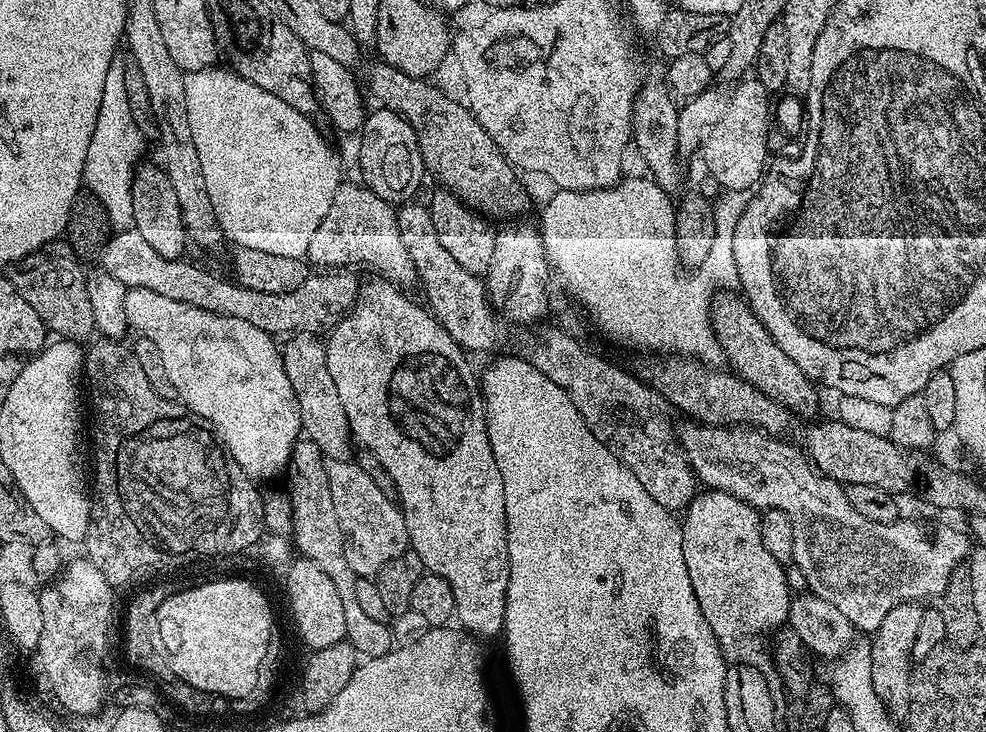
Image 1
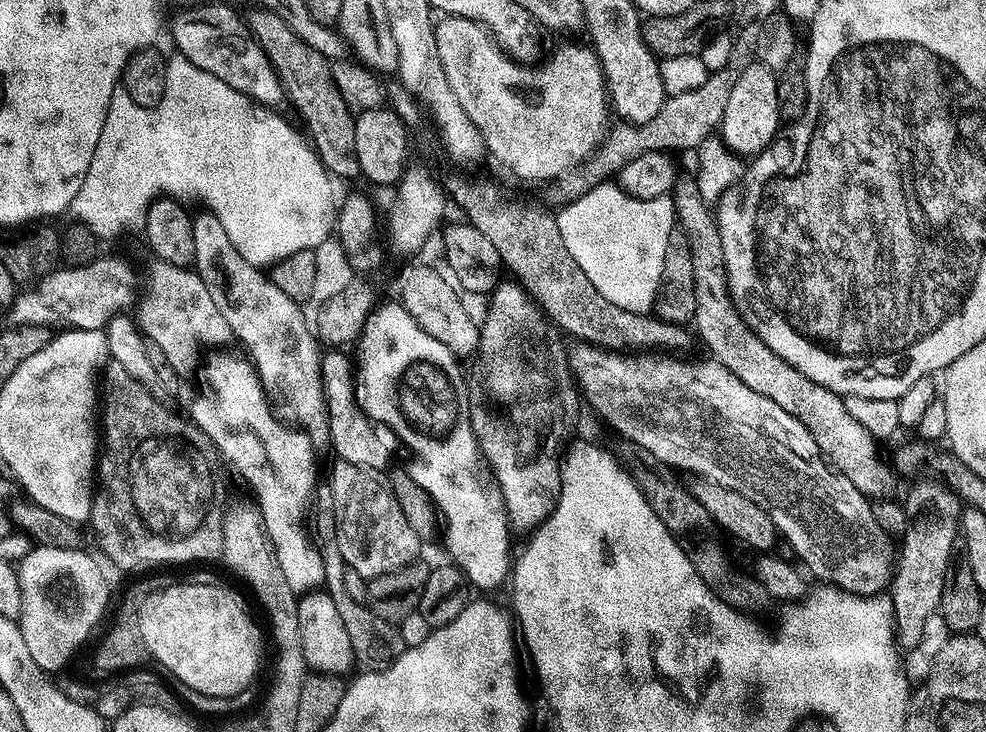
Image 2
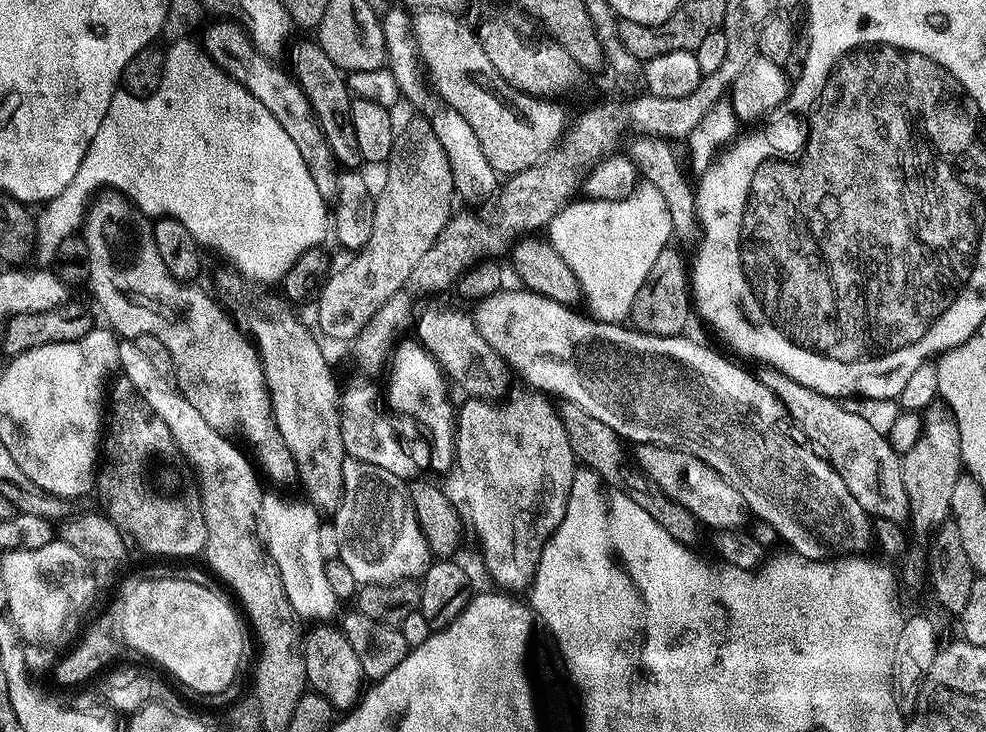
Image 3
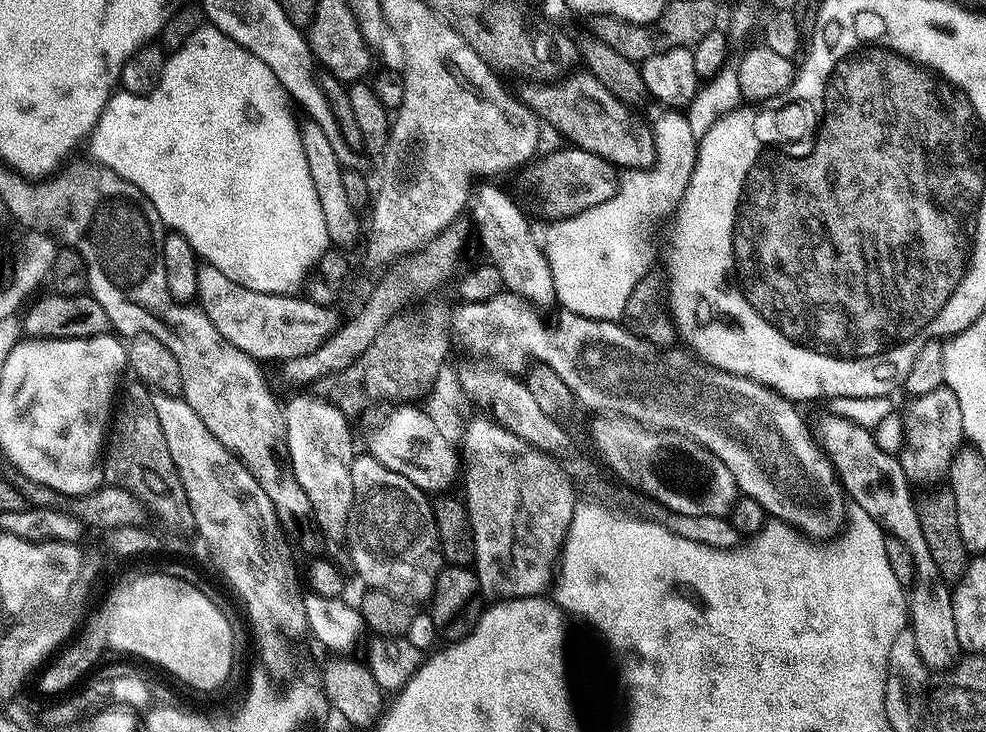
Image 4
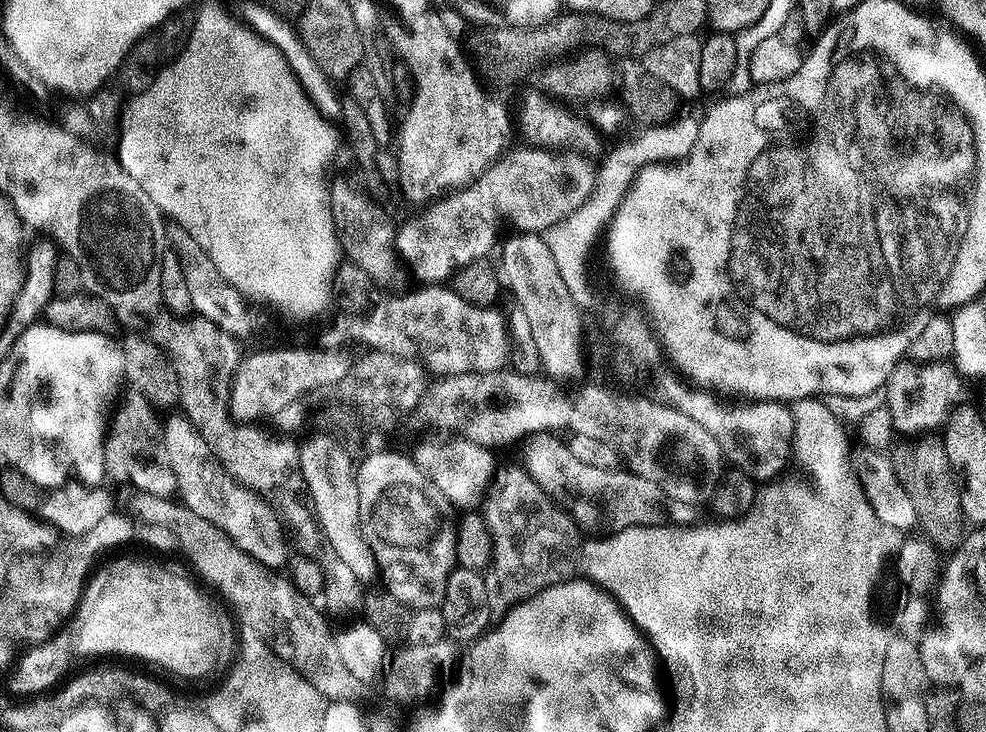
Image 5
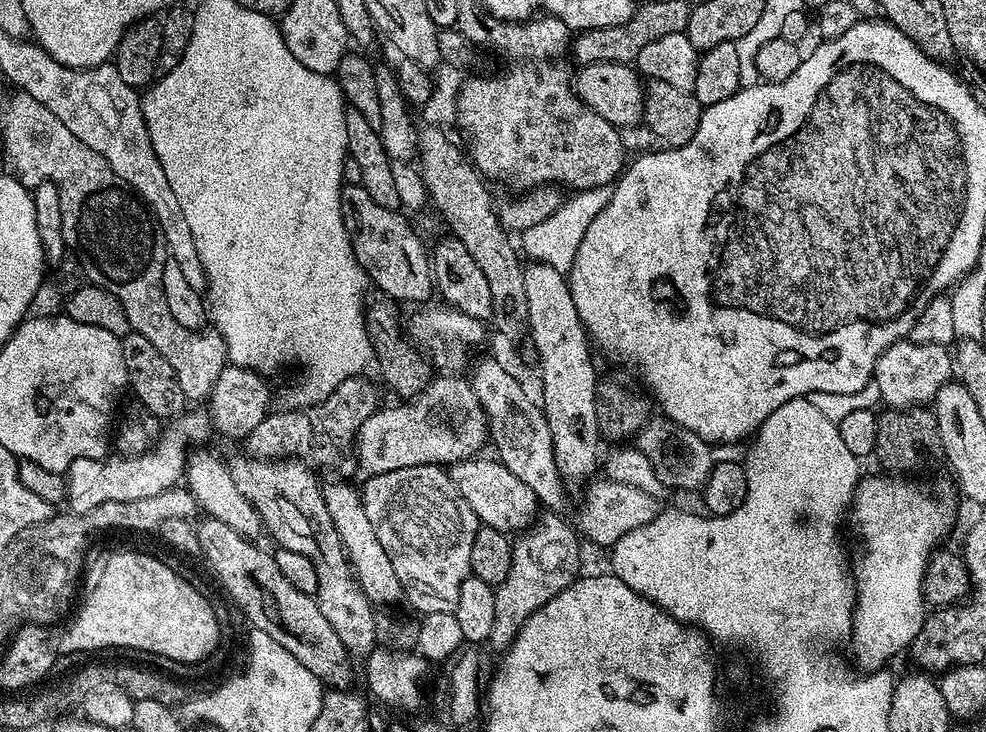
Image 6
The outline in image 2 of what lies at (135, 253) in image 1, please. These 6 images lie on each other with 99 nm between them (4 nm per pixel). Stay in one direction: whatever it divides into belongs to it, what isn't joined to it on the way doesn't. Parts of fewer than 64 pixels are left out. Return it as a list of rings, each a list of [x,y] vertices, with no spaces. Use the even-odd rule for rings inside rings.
[[[103,256],[91,260],[89,264],[59,267],[33,290],[21,291],[14,301],[11,323],[37,324],[53,330],[103,329],[111,316],[127,309],[124,307],[132,299],[137,299],[136,287],[140,284],[130,261],[120,256]]]

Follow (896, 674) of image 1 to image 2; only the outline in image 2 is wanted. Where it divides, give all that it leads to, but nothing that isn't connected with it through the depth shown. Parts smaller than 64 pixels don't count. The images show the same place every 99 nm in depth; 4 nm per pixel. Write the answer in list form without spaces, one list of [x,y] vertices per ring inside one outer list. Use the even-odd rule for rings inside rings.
[[[924,482],[913,483],[916,485],[909,490],[908,500],[903,501],[904,509],[908,515],[908,525],[902,537],[904,545],[901,543],[898,548],[898,561],[890,585],[894,640],[900,648],[904,647],[904,650],[911,650],[914,646],[918,646],[918,642],[922,642],[922,634],[926,630],[926,618],[937,615],[942,598],[942,586],[948,579],[948,570],[954,559],[954,549],[958,544],[962,515],[960,499],[943,485],[934,482],[928,482],[932,484],[920,483]]]

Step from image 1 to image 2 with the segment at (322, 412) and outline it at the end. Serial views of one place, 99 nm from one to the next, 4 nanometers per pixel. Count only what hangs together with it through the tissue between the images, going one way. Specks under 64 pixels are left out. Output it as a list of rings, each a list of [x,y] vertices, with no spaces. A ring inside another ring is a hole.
[[[328,350],[320,357],[320,374],[324,383],[324,402],[328,407],[327,443],[338,454],[339,459],[354,462],[354,466],[387,469],[393,463],[392,452],[398,448],[395,435],[388,428],[375,424],[358,406],[354,387],[354,364],[343,356],[343,351]]]

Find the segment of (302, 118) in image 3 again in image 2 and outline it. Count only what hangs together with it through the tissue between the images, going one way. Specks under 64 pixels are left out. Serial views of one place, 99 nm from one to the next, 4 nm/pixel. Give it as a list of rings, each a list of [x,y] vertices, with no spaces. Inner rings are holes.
[[[201,2],[196,7],[185,7],[177,11],[172,20],[172,40],[176,43],[175,51],[186,57],[198,70],[222,78],[226,86],[244,92],[260,104],[273,110],[285,103],[284,88],[272,63],[260,49],[260,43],[248,30],[247,23],[228,4],[207,4]]]

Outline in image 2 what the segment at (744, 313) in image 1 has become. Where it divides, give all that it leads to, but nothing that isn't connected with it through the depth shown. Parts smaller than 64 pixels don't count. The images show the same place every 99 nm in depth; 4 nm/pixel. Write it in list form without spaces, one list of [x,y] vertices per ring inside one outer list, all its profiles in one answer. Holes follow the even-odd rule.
[[[681,175],[677,179],[674,203],[676,220],[679,227],[683,228],[687,234],[693,254],[694,298],[696,299],[694,332],[699,343],[701,340],[708,347],[708,352],[712,355],[709,357],[715,363],[726,366],[726,370],[730,370],[730,374],[734,374],[739,380],[746,382],[746,386],[750,386],[750,390],[758,390],[758,394],[770,398],[770,402],[778,402],[778,406],[782,406],[782,410],[786,410],[786,414],[794,414],[794,418],[798,418],[798,422],[802,422],[802,426],[806,426],[806,430],[810,430],[821,456],[835,471],[850,478],[850,482],[854,482],[854,486],[858,486],[858,490],[863,496],[879,498],[885,495],[889,491],[888,472],[876,454],[877,443],[869,432],[862,430],[862,426],[858,426],[858,422],[854,422],[854,418],[850,418],[850,412],[844,405],[844,397],[830,391],[826,386],[818,386],[818,382],[810,382],[810,378],[806,378],[806,374],[802,374],[797,368],[790,366],[790,362],[778,358],[778,354],[774,354],[774,350],[770,350],[770,346],[766,346],[766,342],[762,342],[762,338],[758,338],[758,334],[754,334],[754,330],[750,330],[750,326],[741,318],[740,311],[736,308],[735,301],[732,300],[728,284],[728,267],[722,250],[720,227],[716,224],[713,209],[708,209],[707,202],[700,197],[699,186],[690,177]]]

